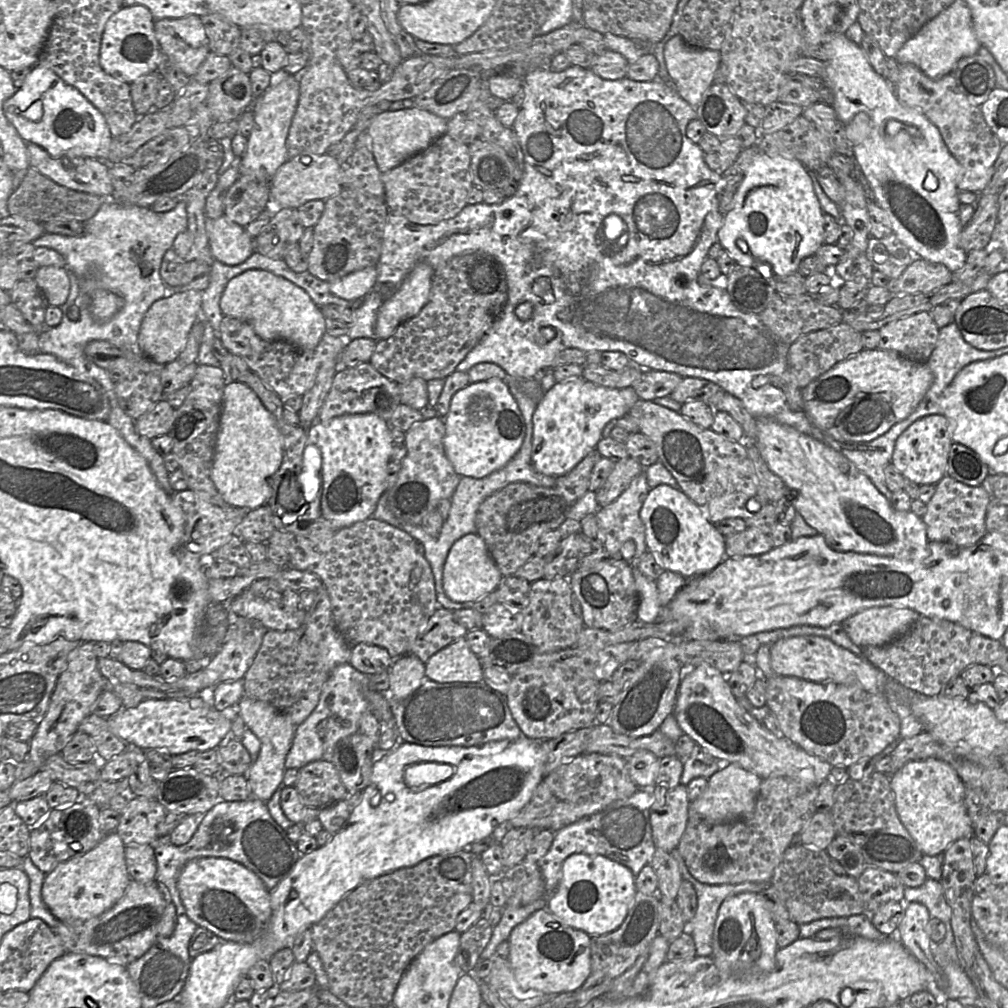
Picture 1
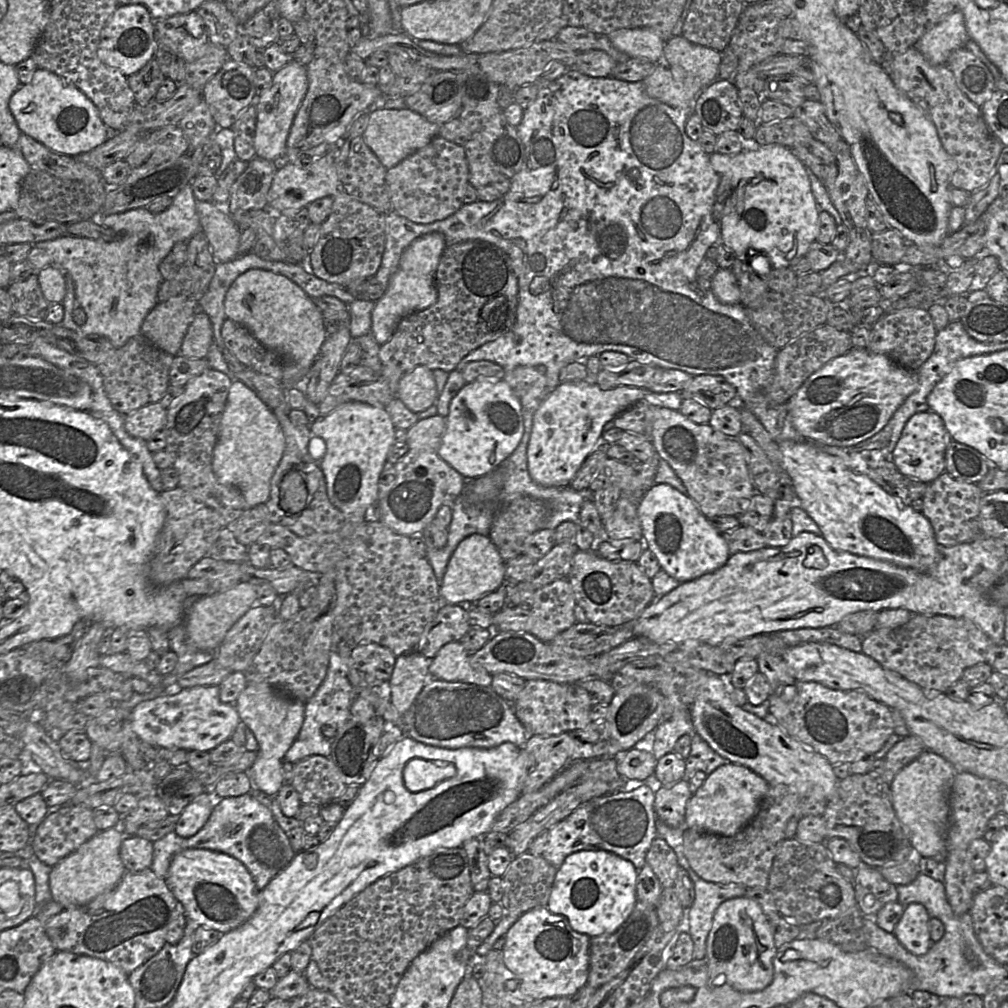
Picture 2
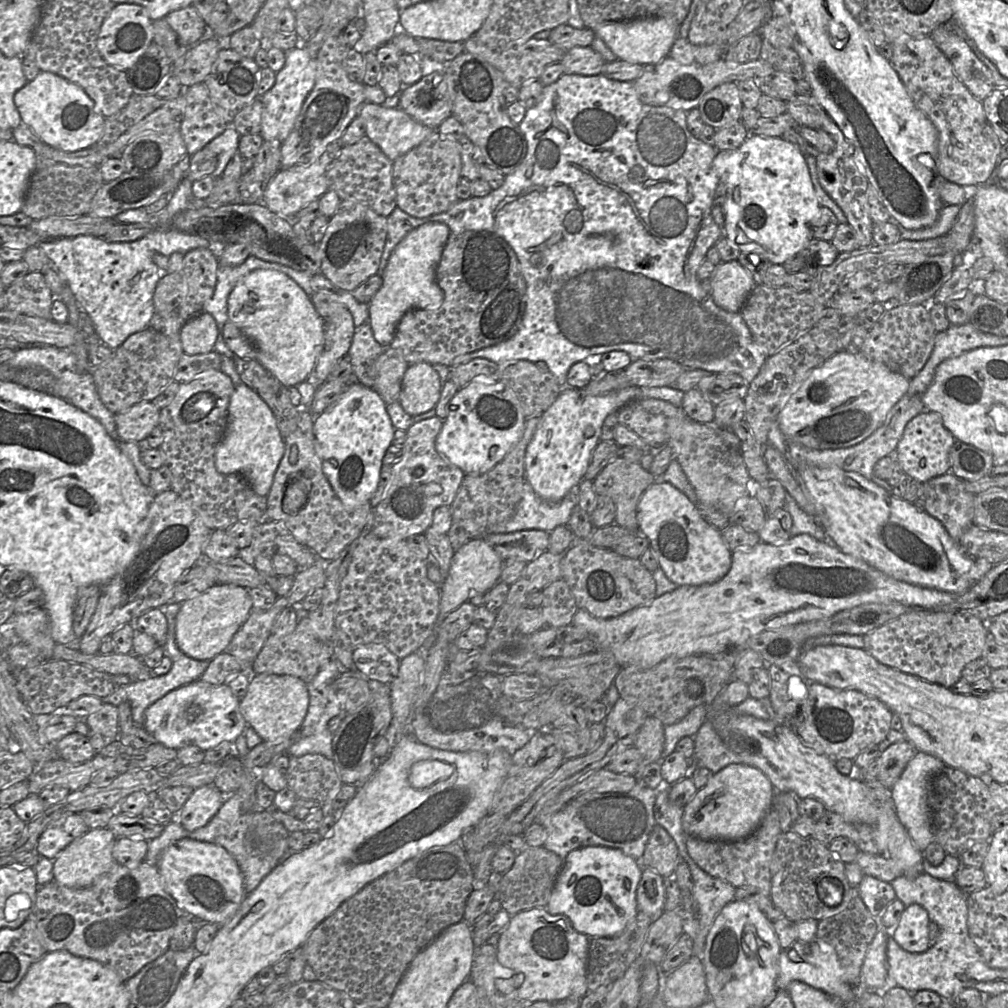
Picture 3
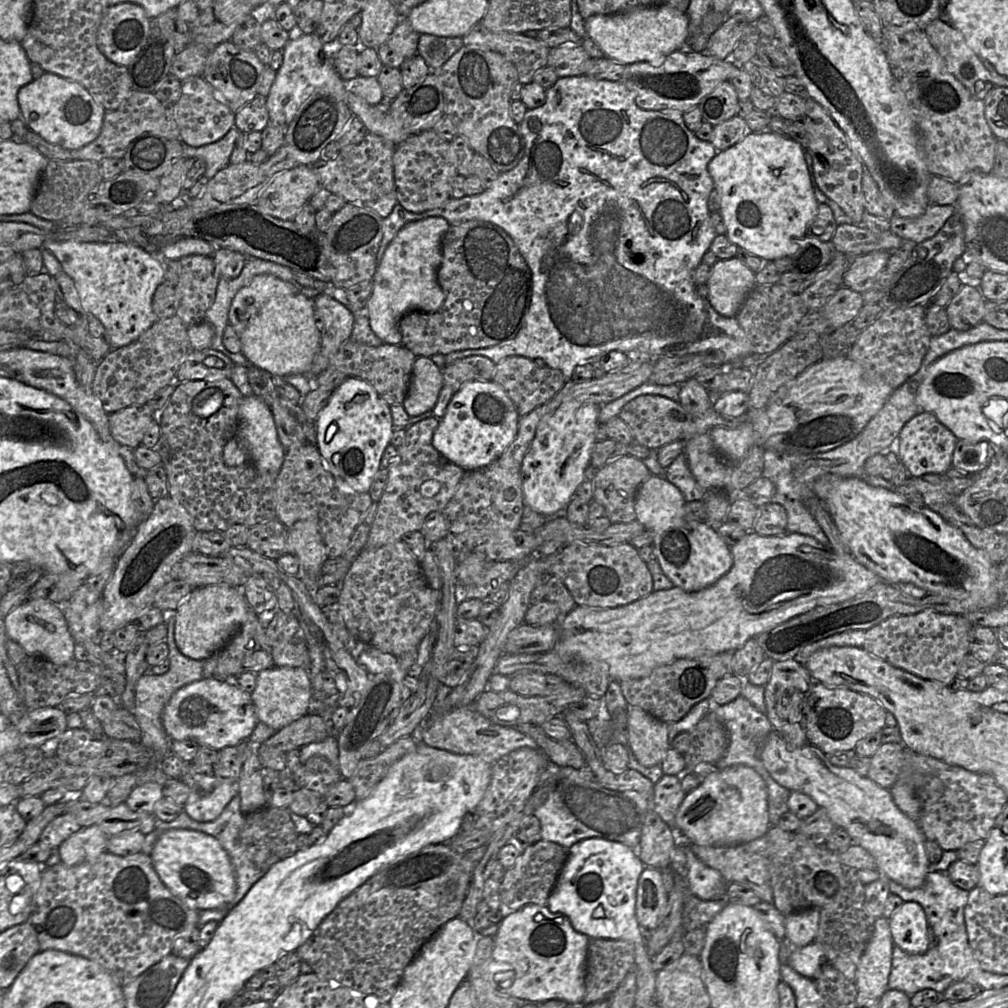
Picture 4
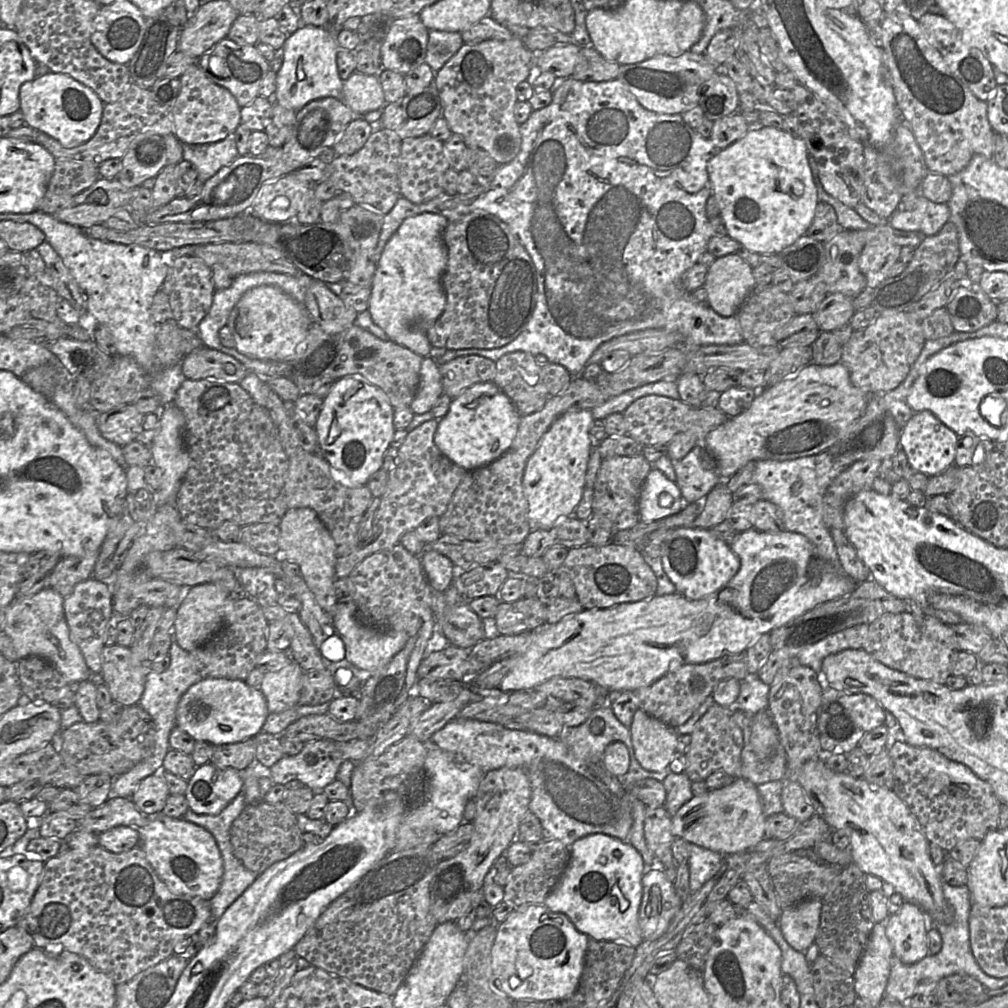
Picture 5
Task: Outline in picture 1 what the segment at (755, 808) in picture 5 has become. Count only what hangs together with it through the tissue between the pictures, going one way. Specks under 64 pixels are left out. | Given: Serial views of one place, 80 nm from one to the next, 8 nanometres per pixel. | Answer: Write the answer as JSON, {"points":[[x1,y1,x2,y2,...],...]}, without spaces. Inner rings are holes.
{"points":[[730,763,708,778,704,792,690,802,689,815,699,814,711,824,735,821,753,812,762,778,742,766]]}

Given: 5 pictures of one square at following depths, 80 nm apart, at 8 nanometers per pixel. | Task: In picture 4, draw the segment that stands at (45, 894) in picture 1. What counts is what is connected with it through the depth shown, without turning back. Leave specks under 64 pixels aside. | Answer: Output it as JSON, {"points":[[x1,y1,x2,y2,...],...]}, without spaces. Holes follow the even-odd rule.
{"points":[[98,825,82,827,57,848,60,862,66,866,75,866,94,861,107,851,108,838]]}

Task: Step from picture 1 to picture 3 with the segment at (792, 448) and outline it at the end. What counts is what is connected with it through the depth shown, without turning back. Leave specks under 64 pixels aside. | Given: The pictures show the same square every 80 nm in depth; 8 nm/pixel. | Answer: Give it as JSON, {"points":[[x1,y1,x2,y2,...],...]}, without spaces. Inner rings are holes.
{"points":[[813,466,799,467,797,471,814,500,816,522,834,546,842,552,863,560,892,578,921,587,961,594,977,582,970,577,974,559,965,552,959,542,950,537,942,523,925,510,893,496,858,472,837,467]]}

